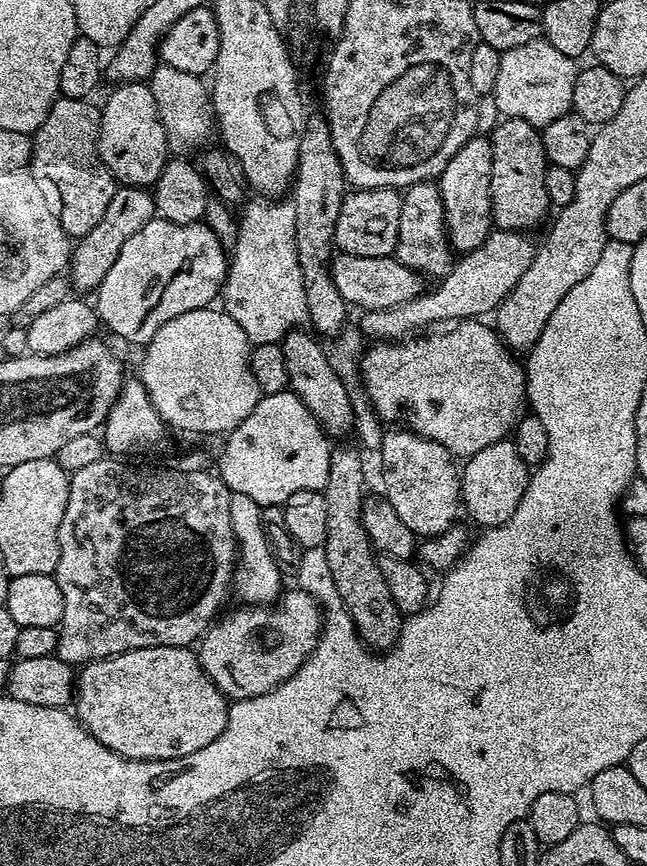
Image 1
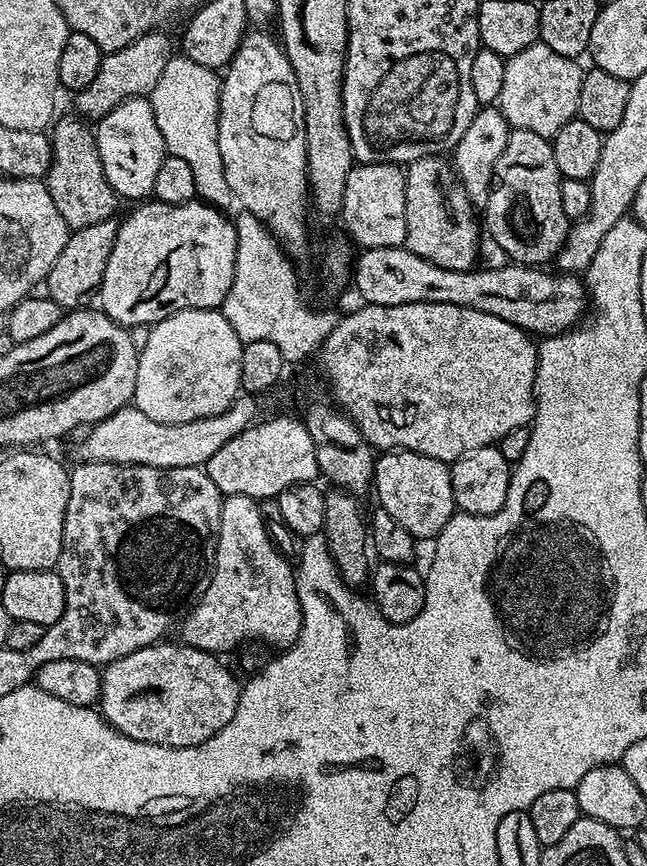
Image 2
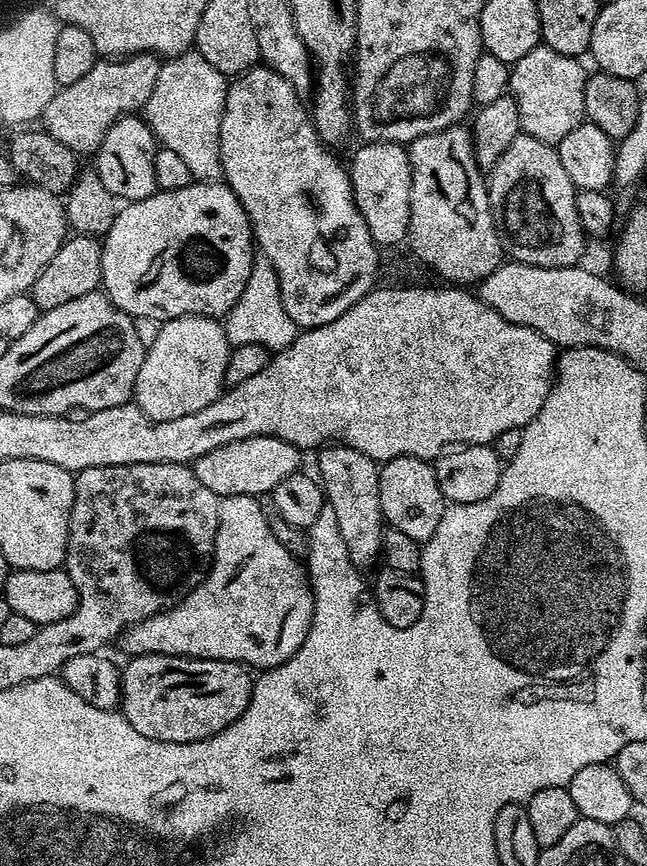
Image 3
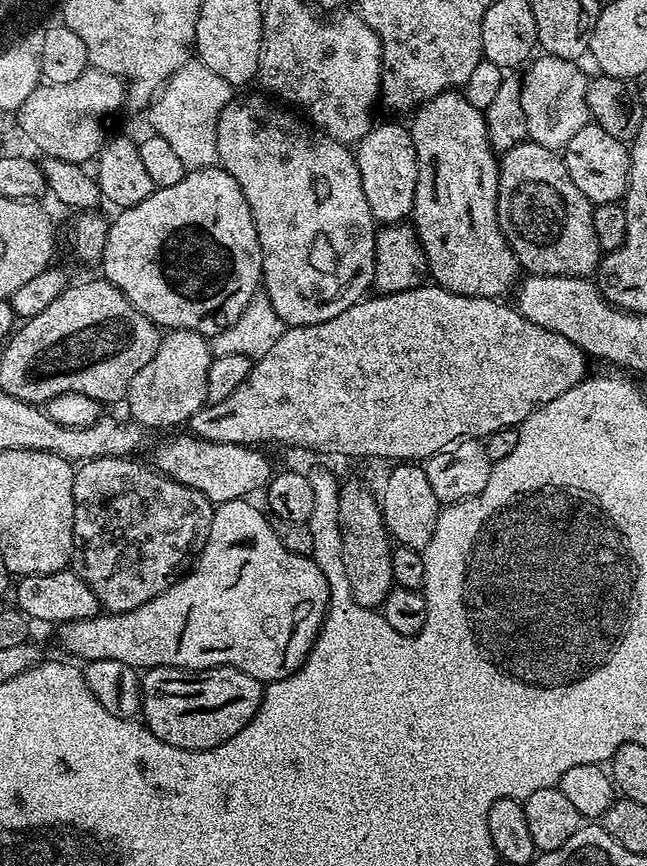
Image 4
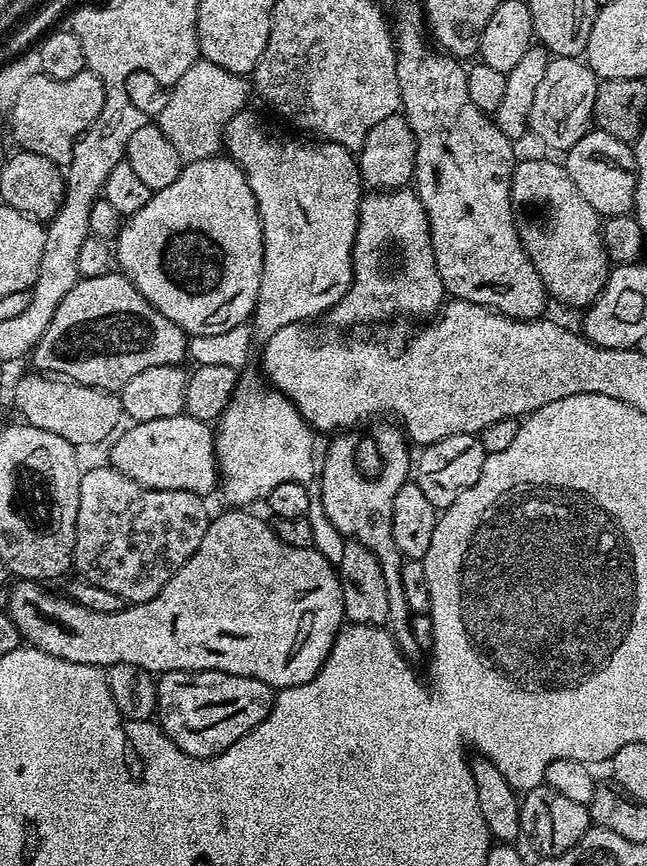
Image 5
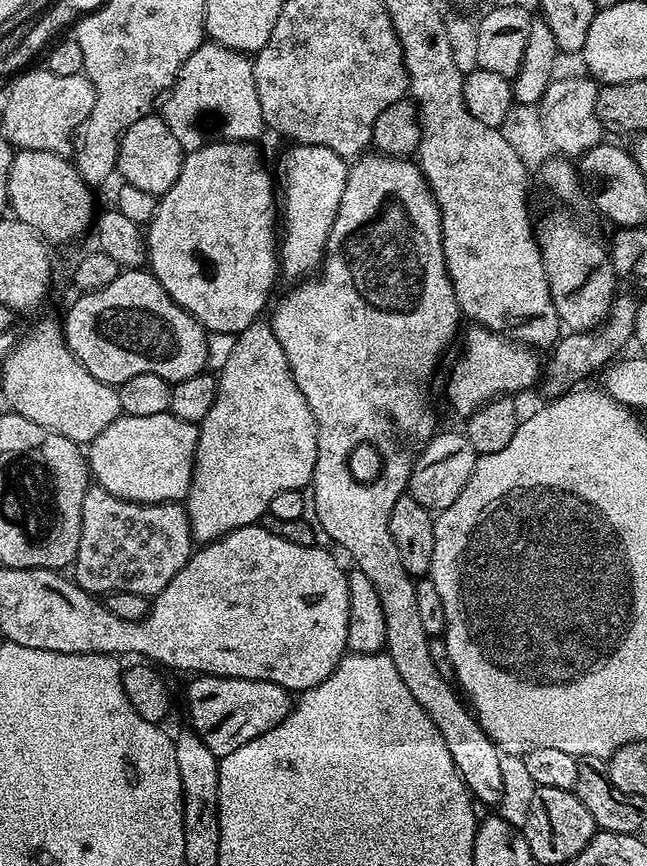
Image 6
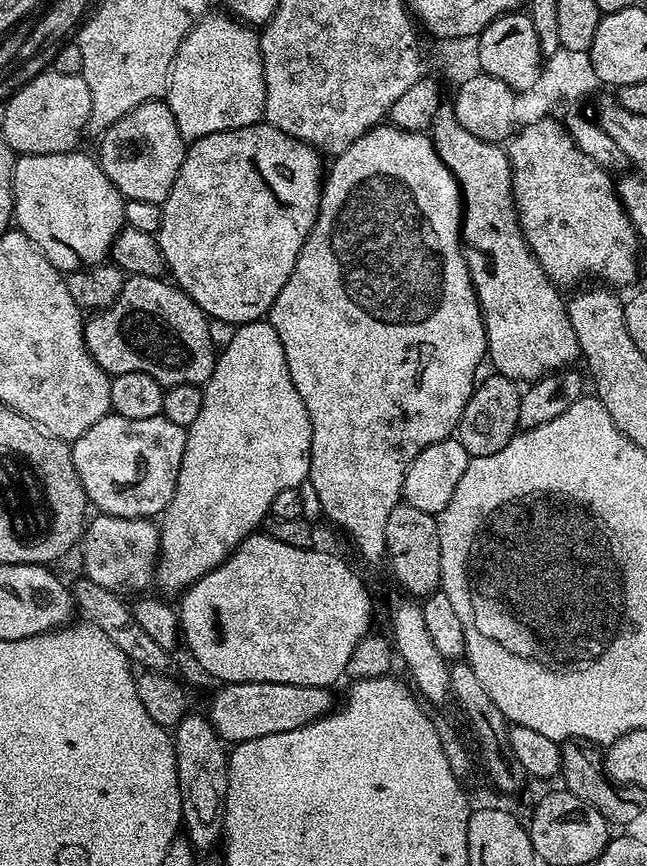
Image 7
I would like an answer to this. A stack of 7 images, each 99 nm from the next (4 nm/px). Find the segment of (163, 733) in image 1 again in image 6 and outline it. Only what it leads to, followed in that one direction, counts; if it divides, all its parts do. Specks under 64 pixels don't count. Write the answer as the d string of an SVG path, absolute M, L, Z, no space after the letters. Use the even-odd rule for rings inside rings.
M203 674L189 680L192 681L189 682L188 689L184 692L184 708L188 711L189 722L192 723L189 724L191 731L196 732L198 738L202 738L202 742L206 742L206 746L210 746L210 750L217 758L223 758L226 754L234 754L234 750L238 750L238 746L246 746L246 742L254 742L254 738L258 738L258 734L266 734L270 730L274 730L274 726L278 726L292 712L293 693L274 682L262 682L261 680L251 680L250 678L230 678L229 676L205 676Z

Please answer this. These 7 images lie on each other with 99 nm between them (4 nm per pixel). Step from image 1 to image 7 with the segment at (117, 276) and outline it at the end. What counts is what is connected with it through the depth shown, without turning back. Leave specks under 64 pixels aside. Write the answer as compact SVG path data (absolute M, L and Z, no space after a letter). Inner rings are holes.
M267 122L242 126L234 130L222 130L218 134L206 134L206 138L198 138L187 145L184 161L178 170L178 178L174 178L174 186L162 205L162 226L158 233L158 243L167 271L170 276L172 272L171 279L176 287L182 289L202 309L205 316L221 319L223 322L230 322L237 326L267 317L268 312L272 309L274 298L278 298L282 286L286 286L286 278L290 278L290 274L298 262L298 254L314 226L316 215L320 213L320 193L322 191L320 159L322 159L321 153L312 145L278 130Z

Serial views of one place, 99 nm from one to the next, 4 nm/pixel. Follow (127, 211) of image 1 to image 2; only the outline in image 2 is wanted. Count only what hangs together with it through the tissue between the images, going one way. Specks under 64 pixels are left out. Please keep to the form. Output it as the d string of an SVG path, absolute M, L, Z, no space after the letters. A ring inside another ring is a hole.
M113 218L94 222L94 226L82 226L69 235L66 246L62 246L62 254L50 266L50 274L46 281L46 294L62 310L75 310L85 307L88 300L100 291L100 283L106 274L106 262L110 262L110 250L114 250L114 242L118 238L121 221Z

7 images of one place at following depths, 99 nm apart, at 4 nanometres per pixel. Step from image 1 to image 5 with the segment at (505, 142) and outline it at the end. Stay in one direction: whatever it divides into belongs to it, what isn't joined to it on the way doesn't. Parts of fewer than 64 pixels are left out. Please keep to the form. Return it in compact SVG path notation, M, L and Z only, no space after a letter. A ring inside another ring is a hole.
M521 159L512 169L510 182L510 202L512 217L518 230L518 238L530 258L534 262L534 270L538 270L538 278L542 278L544 291L553 301L561 300L572 308L587 309L598 298L610 271L610 261L602 242L602 218L582 198L578 186L569 178L563 163L552 160Z

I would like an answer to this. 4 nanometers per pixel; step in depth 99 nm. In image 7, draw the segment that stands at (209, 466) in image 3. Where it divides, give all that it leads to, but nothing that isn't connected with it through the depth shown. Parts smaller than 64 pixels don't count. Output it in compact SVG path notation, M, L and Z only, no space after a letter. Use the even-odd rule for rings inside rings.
M109 414L102 422L94 422L82 438L71 441L74 470L82 478L82 486L88 495L89 505L97 513L118 518L159 517L166 510L170 498L176 493L178 470L182 466L182 454L186 450L187 431L182 426L174 426L164 415L154 418L122 418Z

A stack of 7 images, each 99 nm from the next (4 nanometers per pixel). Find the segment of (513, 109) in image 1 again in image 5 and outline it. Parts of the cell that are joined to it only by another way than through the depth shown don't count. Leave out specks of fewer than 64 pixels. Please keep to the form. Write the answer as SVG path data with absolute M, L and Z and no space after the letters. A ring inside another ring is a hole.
M570 56L549 59L530 110L528 126L531 135L536 135L546 147L553 148L559 154L567 153L568 148L593 127L592 111L597 83L598 77L589 70L583 59Z

